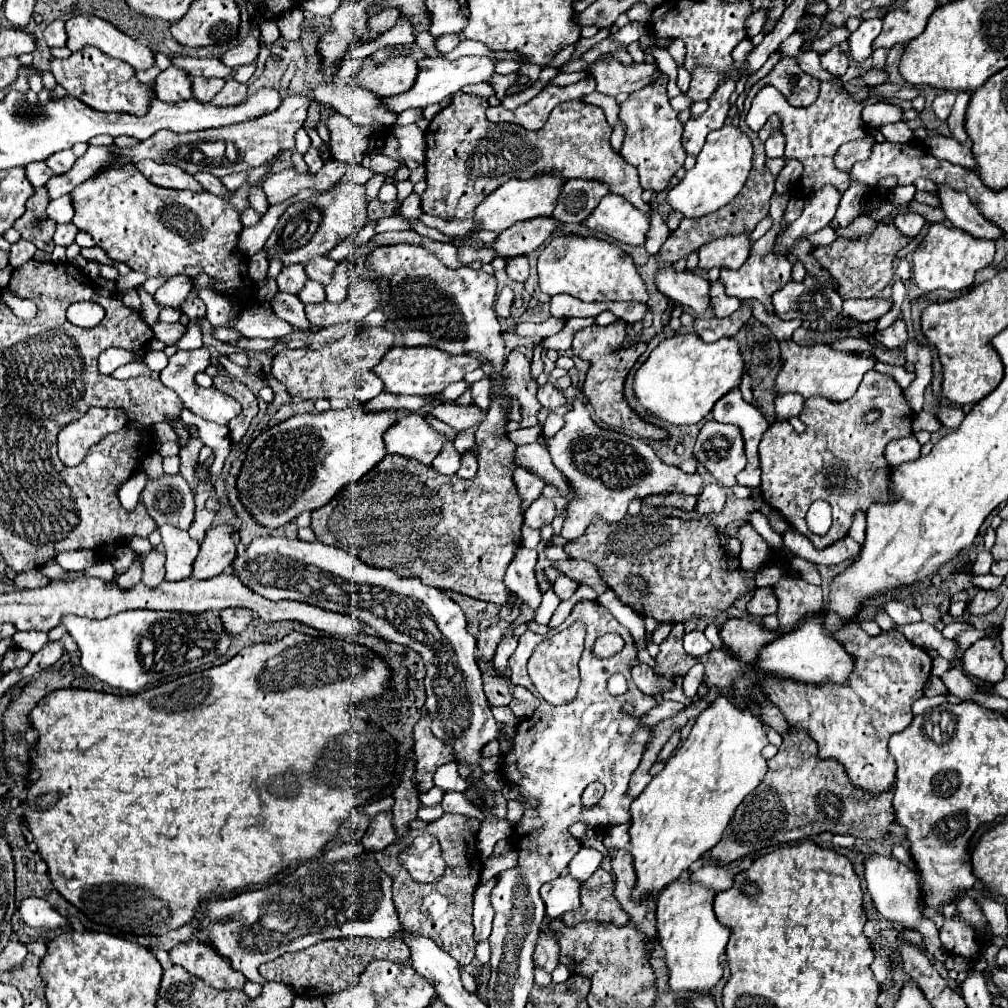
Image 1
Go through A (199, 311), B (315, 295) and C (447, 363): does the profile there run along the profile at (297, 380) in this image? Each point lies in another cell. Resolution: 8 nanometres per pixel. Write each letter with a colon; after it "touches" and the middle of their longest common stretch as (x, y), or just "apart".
A: apart
B: apart
C: touches (377, 364)

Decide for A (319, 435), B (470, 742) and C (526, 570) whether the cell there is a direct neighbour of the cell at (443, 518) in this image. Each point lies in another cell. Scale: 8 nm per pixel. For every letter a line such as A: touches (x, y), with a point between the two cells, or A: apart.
A: touches (349, 484)
B: touches (380, 567)
C: touches (506, 569)

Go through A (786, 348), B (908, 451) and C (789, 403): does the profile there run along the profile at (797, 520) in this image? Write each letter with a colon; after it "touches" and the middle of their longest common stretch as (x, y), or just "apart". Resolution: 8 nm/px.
A: touches (844, 399)
B: touches (889, 443)
C: touches (802, 408)

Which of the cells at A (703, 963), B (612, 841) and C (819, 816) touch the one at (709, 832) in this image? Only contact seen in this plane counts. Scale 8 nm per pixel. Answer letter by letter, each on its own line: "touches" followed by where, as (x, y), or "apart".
A: touches (668, 885)
B: touches (629, 835)
C: touches (757, 786)

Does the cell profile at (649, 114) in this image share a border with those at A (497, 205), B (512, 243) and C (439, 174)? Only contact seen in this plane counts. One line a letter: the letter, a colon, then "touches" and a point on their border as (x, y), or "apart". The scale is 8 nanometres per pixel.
A: apart
B: apart
C: touches (633, 167)

